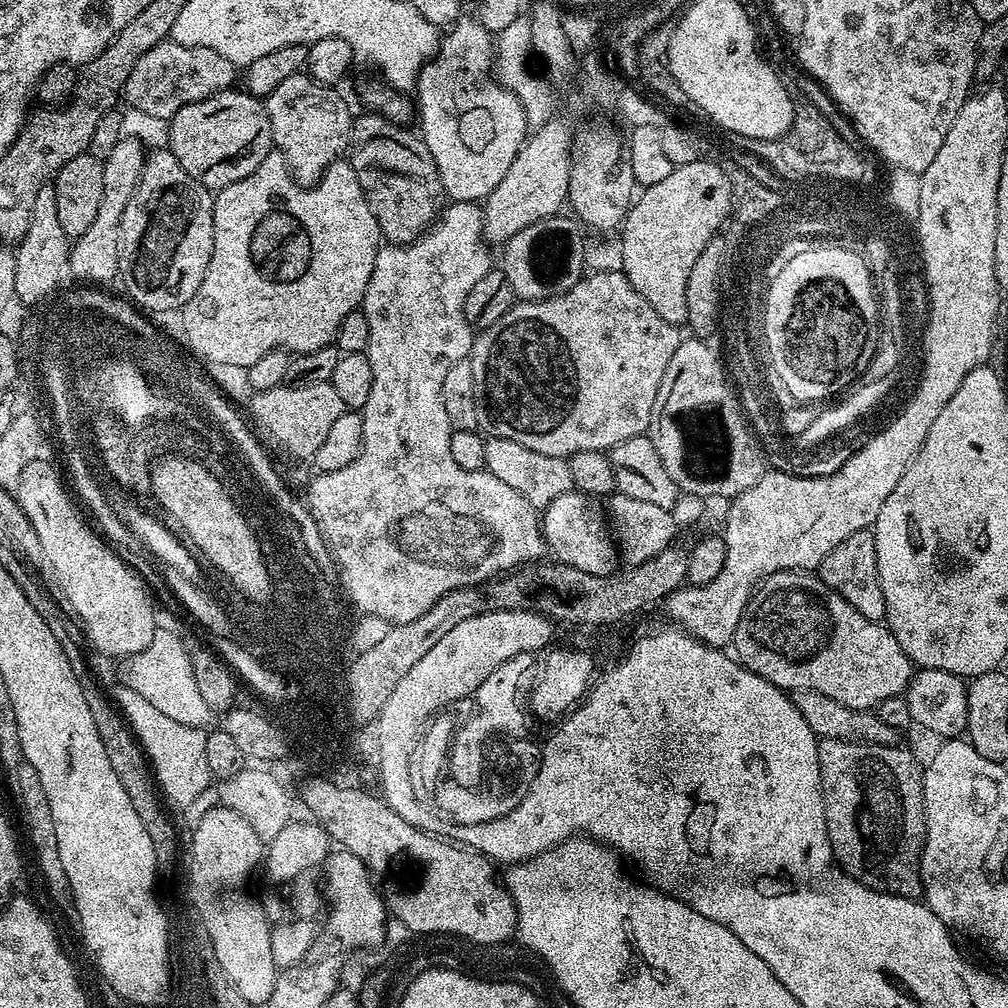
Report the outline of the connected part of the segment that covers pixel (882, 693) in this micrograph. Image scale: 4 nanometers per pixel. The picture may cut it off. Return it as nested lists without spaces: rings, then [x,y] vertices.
[[[812,570],[776,572],[774,575],[767,576],[767,578],[760,581],[759,588],[748,599],[746,610],[738,618],[738,628],[734,630],[734,638],[730,648],[734,653],[735,659],[743,667],[748,668],[762,678],[766,678],[776,688],[785,690],[809,688],[810,690],[818,690],[818,694],[826,694],[826,698],[834,698],[834,702],[842,702],[842,706],[850,706],[854,710],[874,710],[886,698],[904,696],[908,691],[908,684],[914,675],[914,665],[908,659],[908,655],[902,650],[902,646],[898,646],[898,638],[894,638],[892,631],[883,623],[862,618],[862,614],[858,614],[858,610],[854,610],[854,606],[850,606],[850,602],[846,602],[846,598],[842,598],[842,594],[830,590],[830,586],[826,586],[826,582],[822,582],[819,575]]]

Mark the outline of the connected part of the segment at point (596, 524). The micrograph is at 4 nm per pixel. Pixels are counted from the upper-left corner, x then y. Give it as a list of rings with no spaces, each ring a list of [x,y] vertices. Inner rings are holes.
[[[573,490],[554,498],[554,502],[543,509],[542,527],[547,551],[559,563],[599,576],[617,571],[618,549],[612,539],[612,529],[608,527],[605,505],[597,497]]]

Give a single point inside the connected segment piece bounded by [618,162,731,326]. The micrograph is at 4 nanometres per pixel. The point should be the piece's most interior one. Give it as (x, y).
(668, 225)

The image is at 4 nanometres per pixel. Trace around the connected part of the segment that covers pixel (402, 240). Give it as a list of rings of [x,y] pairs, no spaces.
[[[378,112],[365,113],[352,121],[347,159],[352,161],[354,174],[358,174],[358,186],[366,194],[381,237],[389,244],[411,244],[422,232],[428,231],[442,211],[446,193],[440,175],[430,150],[411,127],[395,124]]]

